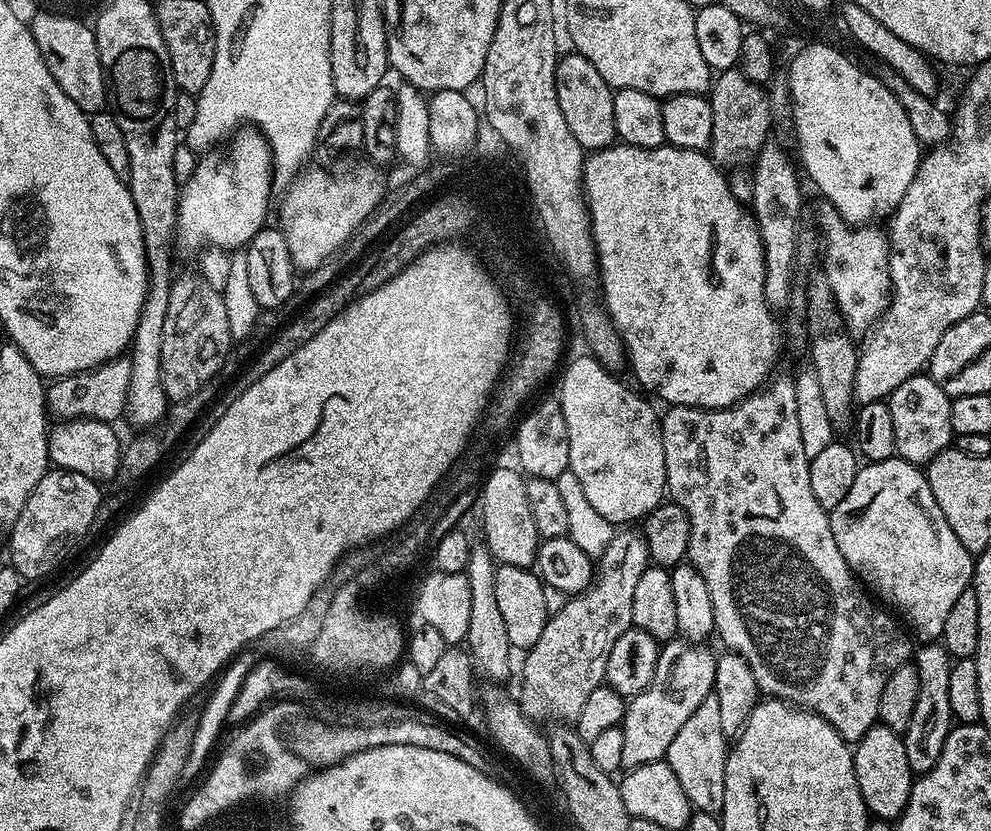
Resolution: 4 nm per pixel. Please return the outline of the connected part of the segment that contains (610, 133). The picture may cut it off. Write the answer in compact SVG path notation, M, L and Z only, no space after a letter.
M575 50L569 53L569 56L561 55L556 62L556 93L558 106L562 106L562 118L566 118L570 134L578 138L585 150L611 148L618 140L614 126L614 90L585 56Z

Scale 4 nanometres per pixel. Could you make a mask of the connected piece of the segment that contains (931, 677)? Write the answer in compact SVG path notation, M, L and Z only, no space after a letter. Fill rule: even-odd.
M924 642L915 649L914 663L918 670L918 702L914 702L910 726L906 726L902 735L910 770L913 774L919 774L934 770L934 765L942 754L942 746L946 746L946 738L954 727L950 710L950 670L954 660L944 649L943 643Z

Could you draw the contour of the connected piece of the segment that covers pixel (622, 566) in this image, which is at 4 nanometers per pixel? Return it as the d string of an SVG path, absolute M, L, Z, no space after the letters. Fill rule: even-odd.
M628 526L623 530L617 531L613 535L610 546L606 546L606 550L598 558L598 563L594 568L594 579L592 585L584 592L577 592L571 598L565 599L561 603L559 610L549 615L546 622L546 630L542 630L538 642L534 642L532 648L527 649L524 660L524 677L520 680L520 697L518 703L520 709L524 711L525 716L533 722L541 722L540 720L552 720L551 722L575 722L578 714L582 714L582 705L586 703L586 698L590 698L590 694L594 694L594 690L598 690L605 683L604 675L606 674L606 662L610 658L610 650L614 650L614 642L618 642L618 638L622 638L622 634L626 634L628 628L633 627L632 611L634 610L634 590L638 586L638 578L642 578L642 570L650 567L650 557L648 547L644 541L643 531L637 530L635 527Z

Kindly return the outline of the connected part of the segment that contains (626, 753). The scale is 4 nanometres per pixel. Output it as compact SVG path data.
M673 638L661 647L650 686L631 697L624 710L622 762L625 769L667 757L670 742L674 742L678 730L682 730L682 725L702 706L704 699L712 695L716 657L717 653L711 652L708 646L683 638Z

